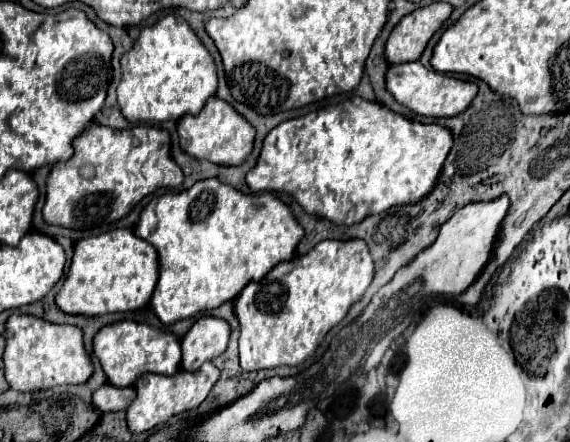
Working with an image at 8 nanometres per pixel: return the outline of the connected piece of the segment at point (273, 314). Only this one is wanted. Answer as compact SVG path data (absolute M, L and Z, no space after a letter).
M323 240L305 256L277 264L261 282L249 282L235 300L241 324L241 368L265 370L305 362L325 334L347 316L371 280L373 258L365 240Z

